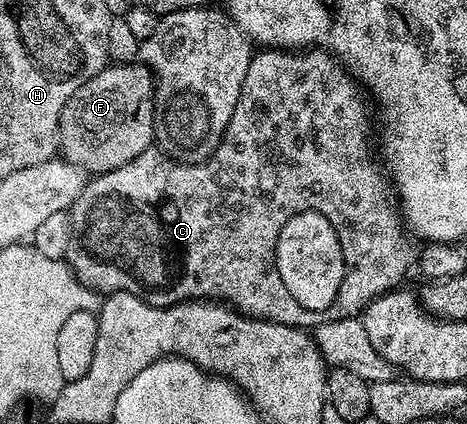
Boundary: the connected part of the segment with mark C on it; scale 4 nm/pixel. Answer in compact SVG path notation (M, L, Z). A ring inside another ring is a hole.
M263 48L263 49L260 49L260 50L259 50L259 51L258 51L258 52L255 52L255 53L252 53L252 55L251 55L251 63L250 63L250 64L249 64L249 72L245 72L245 80L244 80L244 81L243 81L243 83L242 83L242 84L241 84L241 96L237 96L237 108L233 108L233 116L232 116L232 117L231 117L231 119L230 119L230 120L229 120L229 124L228 124L228 125L227 125L227 132L226 132L226 134L224 134L224 135L223 135L223 137L222 137L222 138L220 138L220 139L219 139L219 141L218 141L218 143L217 143L217 145L216 145L216 146L215 146L215 147L214 147L214 149L212 149L212 150L211 150L211 151L210 151L210 154L209 154L209 157L208 157L208 158L207 158L207 159L206 159L206 160L187 160L187 161L183 161L183 160L176 160L176 159L174 159L174 158L172 158L172 157L170 157L170 156L168 156L168 155L166 155L166 154L164 154L164 153L163 153L163 151L162 151L162 150L160 150L160 149L158 149L158 148L152 148L152 149L150 149L150 150L146 150L146 151L145 151L145 152L141 152L141 156L137 156L137 160L129 160L129 164L121 164L121 168L117 168L117 169L116 169L116 170L114 170L114 171L113 171L113 172L105 172L105 173L104 173L104 174L96 174L96 175L94 175L94 176L91 176L91 177L88 177L88 178L87 178L87 179L86 179L86 181L84 181L84 183L83 183L83 187L82 187L82 188L81 188L81 192L80 192L80 193L79 193L79 195L77 195L77 197L75 197L75 203L74 203L74 205L73 205L73 233L72 233L72 235L71 235L71 244L70 244L70 246L68 246L68 248L67 248L67 253L66 253L66 255L65 255L65 261L66 261L66 263L67 263L67 265L68 265L68 266L70 266L70 267L71 267L71 271L73 271L73 272L74 272L74 274L75 274L75 278L76 278L76 280L78 280L78 282L80 282L80 283L81 283L81 284L85 284L85 285L86 285L86 286L87 286L87 287L88 287L88 288L89 288L89 289L91 289L91 290L94 290L94 291L95 291L95 293L96 293L96 294L98 294L98 295L100 295L100 296L106 296L106 295L108 295L108 294L115 294L115 293L117 293L117 292L125 292L125 293L126 293L126 294L132 294L132 295L133 295L133 296L137 296L137 297L138 297L138 298L139 298L139 299L140 299L140 300L141 300L141 301L142 301L142 302L148 302L148 304L149 304L149 305L151 305L151 306L175 306L175 305L176 305L176 304L177 304L177 303L179 303L179 302L193 302L193 301L196 301L196 300L214 300L214 301L216 301L216 302L218 302L218 303L220 303L220 304L226 304L226 305L228 305L228 306L230 306L230 307L232 307L232 308L234 308L234 309L236 309L236 310L238 310L238 311L239 311L239 313L240 313L240 314L246 314L246 315L247 315L247 317L248 317L248 318L262 318L262 319L263 319L263 321L264 321L264 322L280 322L280 323L281 323L281 324L285 324L285 325L286 325L286 326L297 326L297 327L300 327L300 328L314 328L314 327L316 327L316 326L319 326L319 325L320 325L320 324L321 324L321 323L322 323L322 322L332 322L332 321L333 321L333 320L337 320L337 319L338 319L338 318L353 318L353 317L356 317L356 315L358 315L358 314L359 314L359 313L360 313L360 311L362 311L362 309L363 309L363 307L364 307L364 306L367 306L367 305L368 305L368 303L370 303L370 302L371 302L371 300L372 300L372 299L373 299L373 298L378 298L378 297L379 297L379 295L381 295L381 294L385 294L385 293L387 293L387 291L388 291L388 290L393 290L393 289L396 289L396 287L398 287L398 286L399 286L399 285L400 285L400 283L402 283L402 282L399 282L399 281L401 281L401 280L402 280L402 278L403 278L403 277L405 277L405 276L406 276L406 274L407 274L407 273L409 273L409 272L410 272L410 270L413 270L413 263L414 263L414 262L415 262L415 261L416 261L416 258L417 258L417 250L416 250L416 247L414 247L414 248L413 248L413 247L411 247L411 242L412 242L412 243L413 243L413 238L412 238L412 235L411 235L411 234L410 234L410 233L408 233L408 231L407 231L407 230L406 230L406 229L405 229L405 223L404 223L404 221L403 221L403 219L402 219L402 217L401 217L401 214L400 214L400 211L399 211L399 210L398 210L398 209L397 209L397 202L396 202L396 199L395 199L395 198L394 198L394 197L393 197L393 190L392 190L392 187L391 187L391 186L390 186L390 185L389 185L389 178L388 178L388 175L387 175L387 174L386 174L386 173L384 173L384 171L383 171L383 170L382 170L382 169L381 169L381 166L380 166L380 163L379 163L379 162L378 162L378 161L377 161L377 158L376 158L376 162L377 162L377 163L375 163L375 158L374 158L374 156L373 156L373 155L371 155L371 146L372 146L372 150L373 150L373 142L372 142L372 138L371 138L371 118L370 118L370 116L369 116L369 115L367 115L367 102L366 102L366 101L367 101L367 102L368 102L368 99L367 99L367 98L366 98L366 97L365 97L365 94L364 94L364 91L363 91L363 90L362 90L362 89L361 89L361 87L360 87L360 85L359 85L359 83L358 83L358 82L356 82L356 81L355 81L355 79L354 79L354 78L352 78L352 77L351 77L351 75L350 75L350 74L348 74L348 73L347 73L347 67L346 67L346 66L344 66L344 65L343 65L343 63L342 63L342 62L340 62L340 61L339 61L339 59L338 59L338 58L336 58L336 57L334 57L334 56L332 56L332 55L330 55L330 54L328 54L328 53L327 53L327 51L325 51L325 50L321 50L321 49L318 49L318 48L304 48L304 49L301 49L301 50L280 50L280 49L278 49L278 48ZM298 214L307 214L307 298L298 298L298 296L297 296L297 295L295 295L295 294L294 294L294 292L293 292L293 291L291 291L291 286L290 286L290 284L289 284L289 283L287 283L287 282L286 282L286 280L285 280L285 279L283 279L283 274L282 274L282 273L283 273L283 272L284 272L284 270L285 270L285 268L284 268L284 266L283 266L283 265L282 265L282 264L281 264L281 263L279 263L279 258L278 258L278 256L277 256L277 255L275 255L275 245L277 245L277 244L278 244L278 242L279 242L279 237L281 237L281 236L282 236L282 234L283 234L283 229L285 229L285 228L286 228L286 226L287 226L287 225L289 225L289 224L290 224L290 222L291 222L291 218L295 218L295 217L297 217L297 216L298 216Z

